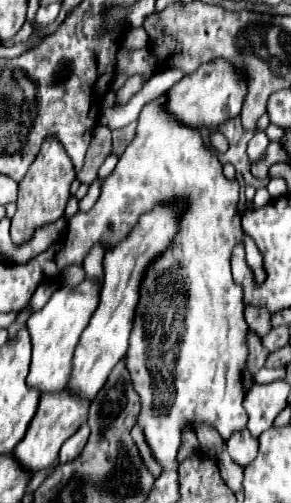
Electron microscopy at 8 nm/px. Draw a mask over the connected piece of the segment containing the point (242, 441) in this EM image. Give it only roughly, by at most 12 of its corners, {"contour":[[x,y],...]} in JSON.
{"contour":[[248,429],[234,433],[226,451],[242,469],[256,459],[258,441]]}

